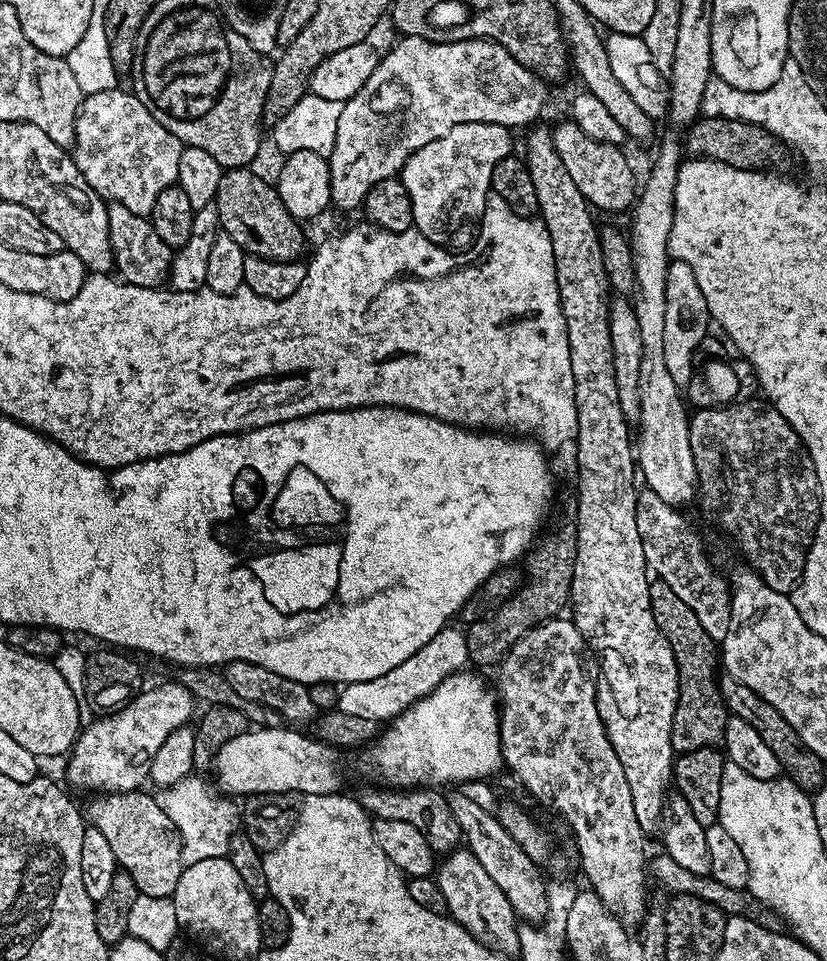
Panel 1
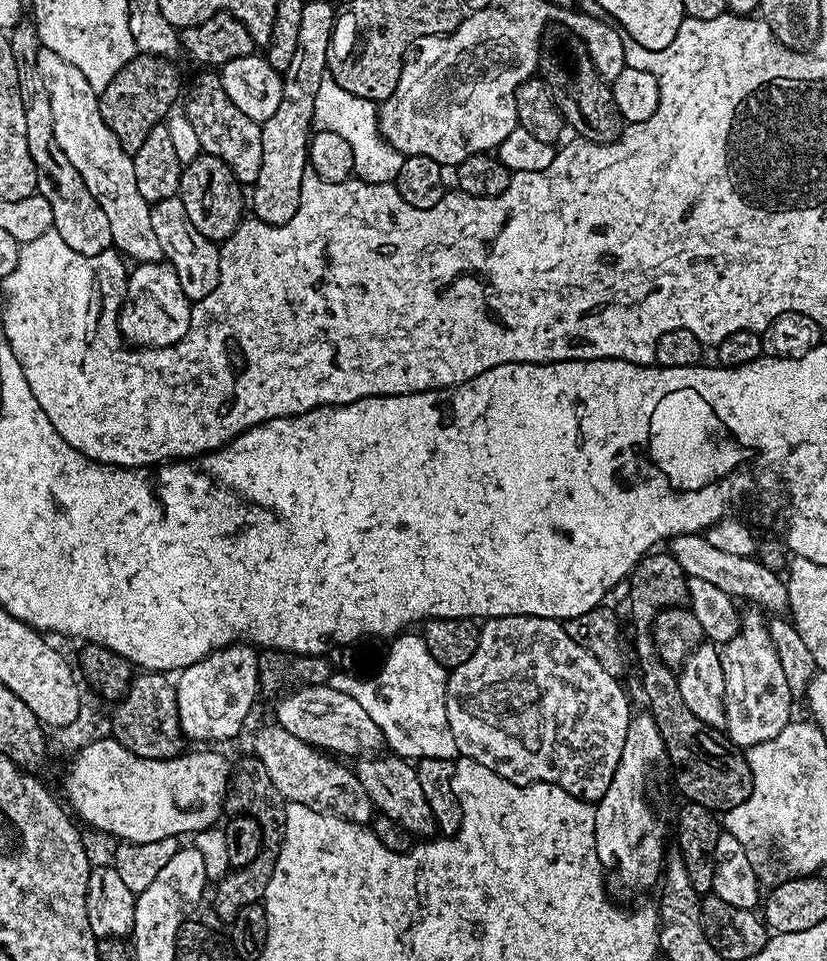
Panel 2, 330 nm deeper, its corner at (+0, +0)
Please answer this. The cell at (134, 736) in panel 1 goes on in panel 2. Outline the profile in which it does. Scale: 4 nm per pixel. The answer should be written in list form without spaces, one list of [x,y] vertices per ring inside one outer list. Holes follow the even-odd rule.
[[[231,644],[212,652],[205,660],[194,662],[194,666],[183,669],[175,677],[176,701],[178,702],[178,722],[183,735],[192,740],[232,740],[244,728],[252,703],[258,697],[258,652],[250,644]]]

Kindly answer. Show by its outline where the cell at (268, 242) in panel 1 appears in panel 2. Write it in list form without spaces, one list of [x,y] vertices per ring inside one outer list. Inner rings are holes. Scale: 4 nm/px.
[[[201,154],[183,165],[178,195],[182,206],[186,206],[190,222],[194,222],[194,227],[201,234],[206,234],[206,238],[223,242],[227,236],[234,234],[234,230],[245,215],[244,208],[246,212],[246,196],[240,192],[243,192],[242,186],[234,178],[230,166],[226,166],[226,162],[222,162],[216,156]]]

